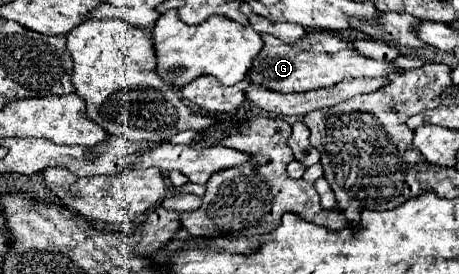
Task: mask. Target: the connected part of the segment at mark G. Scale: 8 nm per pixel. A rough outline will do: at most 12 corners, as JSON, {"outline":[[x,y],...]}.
{"outline":[[307,30],[285,44],[261,34],[247,78],[307,92],[397,72],[339,34]]}

